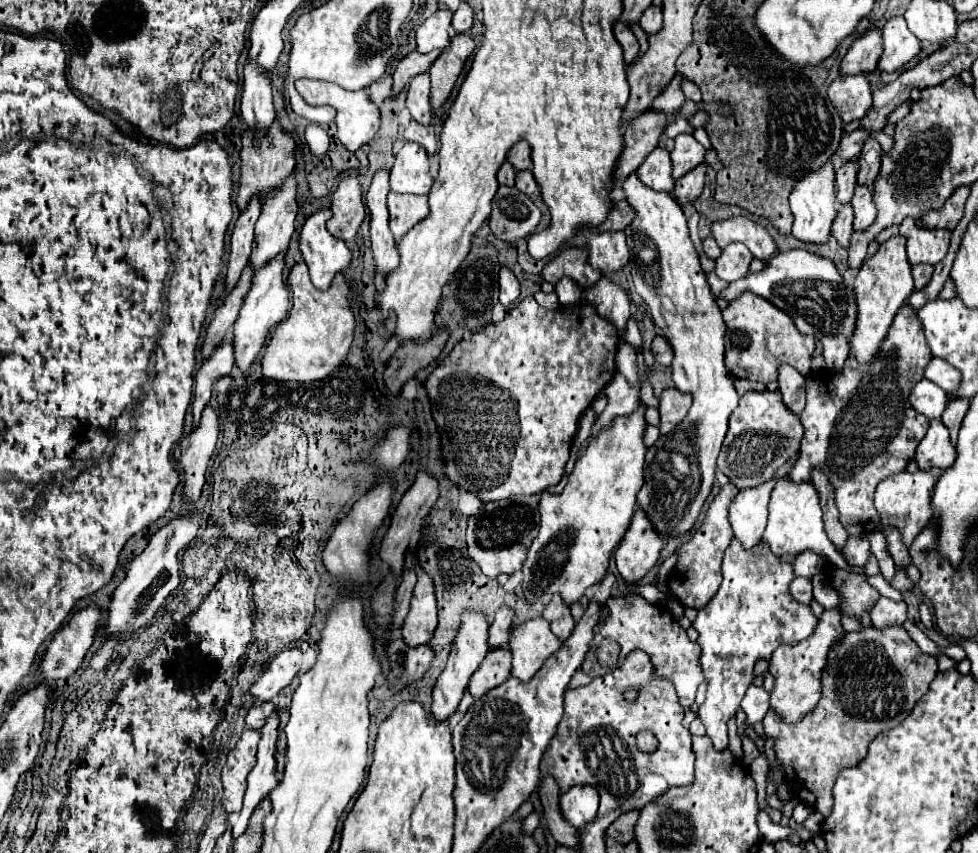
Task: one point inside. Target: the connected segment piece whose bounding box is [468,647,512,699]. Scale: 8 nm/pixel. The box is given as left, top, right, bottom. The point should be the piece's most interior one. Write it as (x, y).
(495, 669)

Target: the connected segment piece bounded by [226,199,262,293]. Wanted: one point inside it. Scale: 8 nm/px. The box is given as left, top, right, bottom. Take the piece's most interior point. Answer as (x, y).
(241, 243)

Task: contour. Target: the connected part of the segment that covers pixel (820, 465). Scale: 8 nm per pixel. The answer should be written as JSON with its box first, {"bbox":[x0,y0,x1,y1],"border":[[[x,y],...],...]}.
{"bbox":[788,303,932,568],"border":[[[904,303],[872,363],[858,363],[850,355],[840,373],[818,371],[806,375],[806,407],[800,413],[804,437],[800,457],[788,473],[792,483],[806,483],[814,469],[824,471],[834,487],[844,529],[854,537],[880,531],[888,541],[890,555],[902,568],[912,565],[908,547],[902,543],[902,533],[898,529],[884,527],[874,507],[874,487],[882,479],[906,469],[928,431],[930,421],[910,407],[908,397],[910,387],[924,377],[930,359],[932,355],[926,347],[916,311]]]}

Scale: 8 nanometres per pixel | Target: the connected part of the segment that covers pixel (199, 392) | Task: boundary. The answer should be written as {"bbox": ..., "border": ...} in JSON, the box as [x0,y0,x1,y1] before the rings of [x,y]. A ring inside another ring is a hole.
{"bbox":[192,339,234,425],"border":[[[224,339],[214,355],[204,361],[204,365],[198,369],[194,377],[194,403],[192,403],[192,413],[194,413],[194,425],[198,425],[198,419],[202,415],[202,409],[210,401],[210,389],[212,383],[224,375],[228,375],[234,367],[234,345],[232,339]]]}

